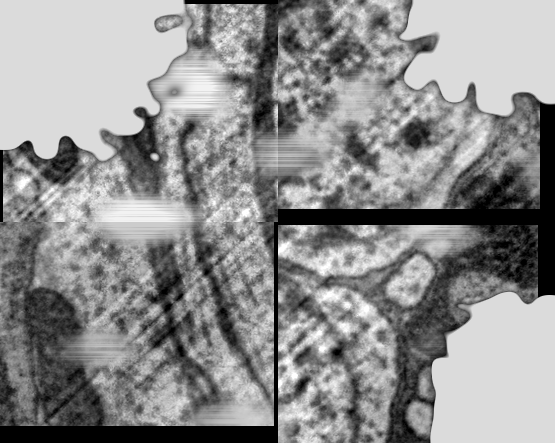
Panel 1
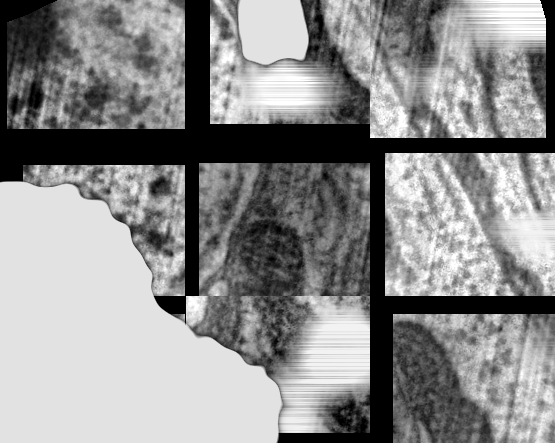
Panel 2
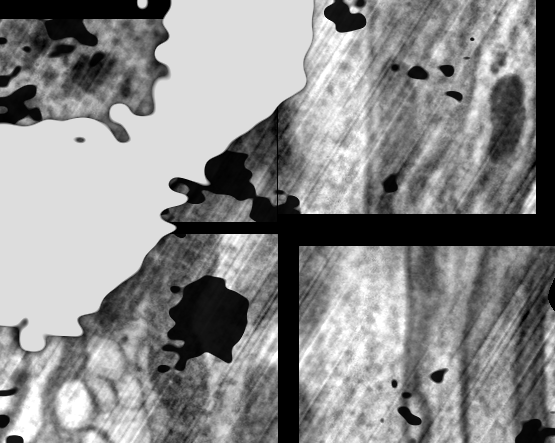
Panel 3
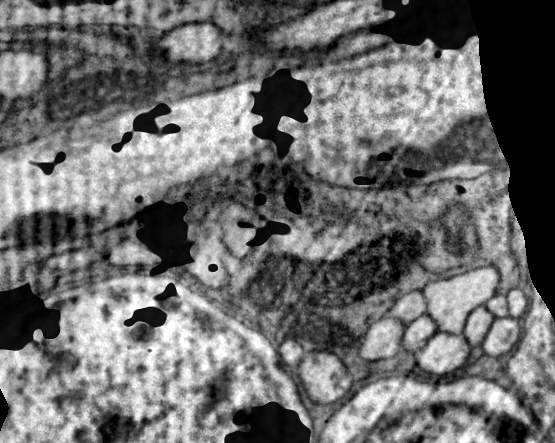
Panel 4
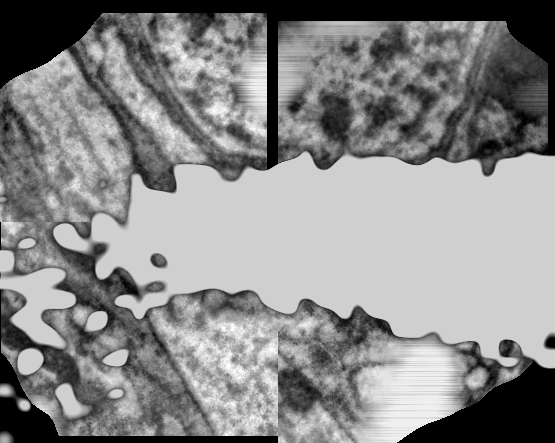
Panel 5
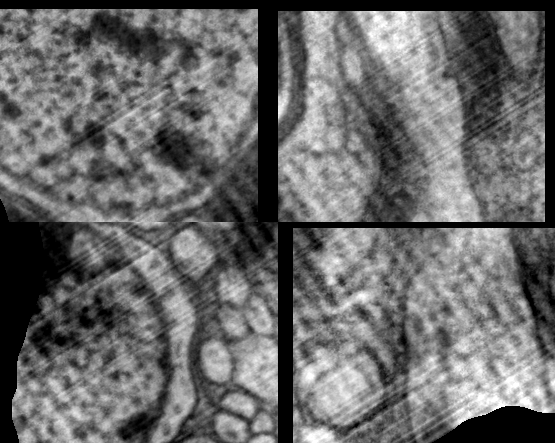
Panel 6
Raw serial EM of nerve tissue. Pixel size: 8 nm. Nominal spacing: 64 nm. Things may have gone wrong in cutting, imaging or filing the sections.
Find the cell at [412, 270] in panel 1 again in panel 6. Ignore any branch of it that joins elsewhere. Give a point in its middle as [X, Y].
[193, 255]

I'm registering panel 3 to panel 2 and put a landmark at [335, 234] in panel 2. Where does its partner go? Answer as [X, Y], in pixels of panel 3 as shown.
[255, 260]

